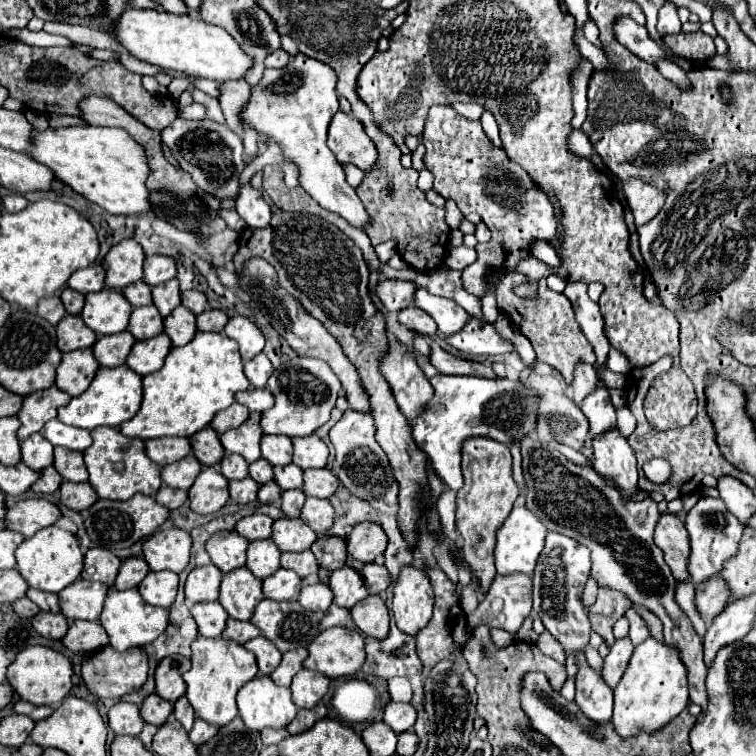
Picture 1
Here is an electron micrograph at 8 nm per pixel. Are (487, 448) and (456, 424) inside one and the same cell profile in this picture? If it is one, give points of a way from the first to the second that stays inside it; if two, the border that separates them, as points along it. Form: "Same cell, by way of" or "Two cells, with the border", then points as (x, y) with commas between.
Two cells, with the border (456, 492), (459, 491), (464, 483), (461, 467), (462, 448), (463, 443), (467, 439), (471, 437), (488, 437), (496, 442), (510, 446)

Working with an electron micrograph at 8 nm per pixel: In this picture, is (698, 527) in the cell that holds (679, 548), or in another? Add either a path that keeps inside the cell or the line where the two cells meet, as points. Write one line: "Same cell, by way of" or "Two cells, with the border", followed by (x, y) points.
Two cells, with the border (683, 517), (685, 527), (688, 531), (688, 540), (691, 544), (691, 554), (688, 556), (688, 574), (690, 574), (690, 579)

